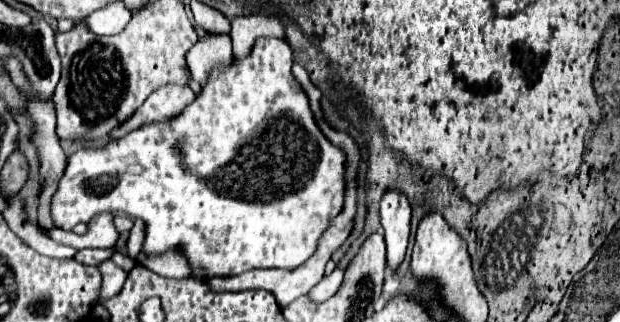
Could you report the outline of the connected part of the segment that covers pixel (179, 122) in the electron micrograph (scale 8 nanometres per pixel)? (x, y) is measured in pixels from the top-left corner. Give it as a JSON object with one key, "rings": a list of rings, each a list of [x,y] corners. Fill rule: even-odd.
{"rings":[[[261,38],[257,40],[253,52],[245,60],[233,60],[229,68],[217,68],[211,74],[209,84],[203,88],[201,96],[195,98],[195,102],[185,108],[185,112],[175,118],[173,122],[153,122],[143,124],[141,128],[129,132],[125,138],[109,142],[103,150],[79,150],[67,158],[67,168],[59,180],[57,192],[51,198],[51,218],[57,228],[61,230],[73,230],[79,222],[89,222],[91,218],[103,214],[103,200],[121,200],[123,212],[131,218],[139,218],[145,222],[145,242],[143,250],[149,256],[163,256],[169,250],[179,248],[189,262],[191,278],[209,280],[213,276],[237,276],[253,268],[287,268],[293,270],[299,264],[303,264],[317,246],[317,240],[321,232],[327,228],[329,220],[337,216],[343,204],[343,152],[333,146],[317,128],[307,96],[303,88],[297,84],[297,80],[291,74],[293,54],[285,40],[279,38]]]}

